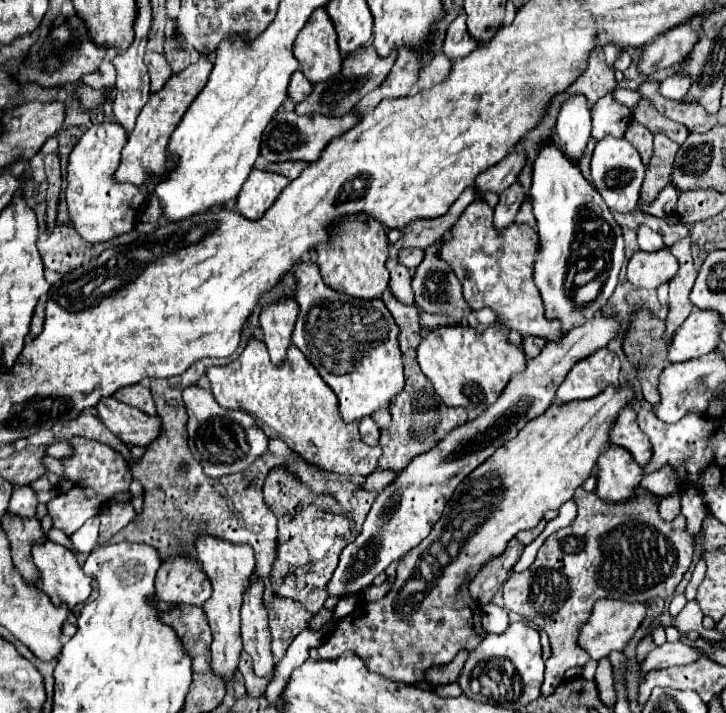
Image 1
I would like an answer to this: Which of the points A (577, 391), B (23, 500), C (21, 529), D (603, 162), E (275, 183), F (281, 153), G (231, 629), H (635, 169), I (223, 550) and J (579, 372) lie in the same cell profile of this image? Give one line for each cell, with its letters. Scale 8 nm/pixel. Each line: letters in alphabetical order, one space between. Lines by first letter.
A J
B
C
D H
E
F
G I

